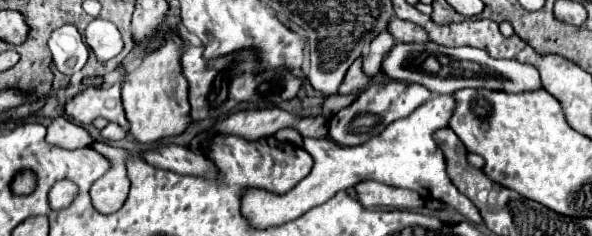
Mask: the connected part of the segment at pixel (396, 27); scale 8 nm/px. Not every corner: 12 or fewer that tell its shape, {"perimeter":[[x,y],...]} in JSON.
{"perimeter":[[396,16],[388,22],[386,32],[394,42],[428,42],[420,26]]}

